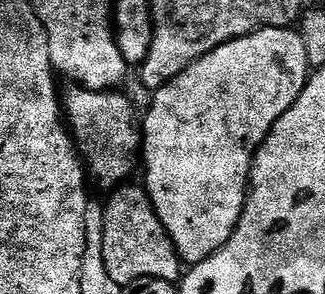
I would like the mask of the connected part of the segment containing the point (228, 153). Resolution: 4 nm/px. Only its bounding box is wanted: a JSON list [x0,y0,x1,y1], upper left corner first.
[141,26,309,263]

